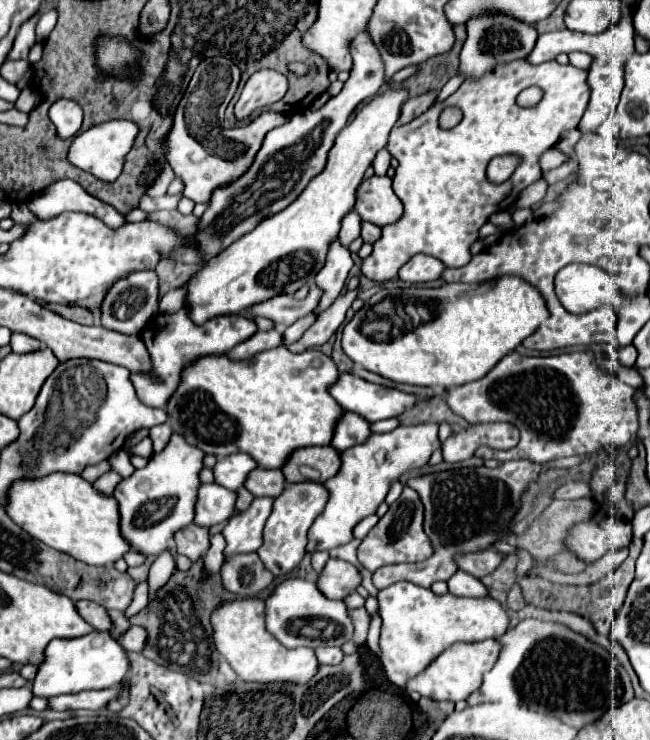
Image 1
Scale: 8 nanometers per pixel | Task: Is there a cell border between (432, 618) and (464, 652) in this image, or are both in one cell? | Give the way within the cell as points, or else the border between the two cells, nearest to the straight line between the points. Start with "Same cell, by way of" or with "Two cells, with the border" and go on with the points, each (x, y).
Two cells, with the border (425, 668), (425, 666), (429, 665), (429, 662), (433, 661), (433, 658), (438, 657), (440, 653), (443, 653), (454, 643), (476, 642), (486, 639)

